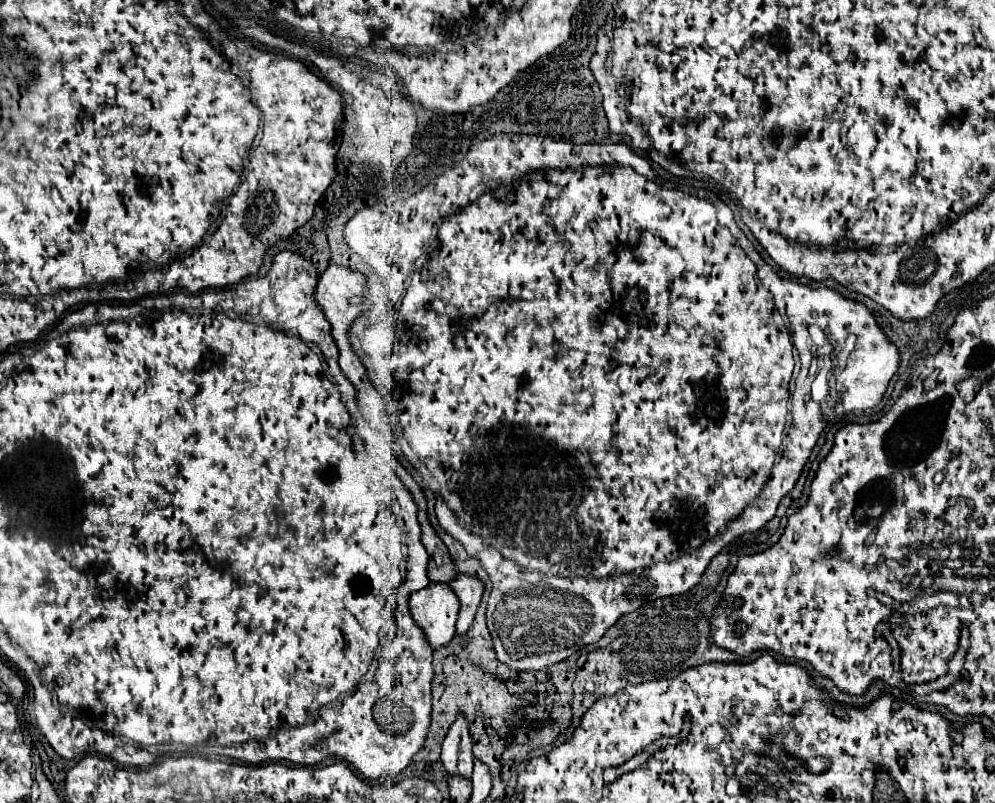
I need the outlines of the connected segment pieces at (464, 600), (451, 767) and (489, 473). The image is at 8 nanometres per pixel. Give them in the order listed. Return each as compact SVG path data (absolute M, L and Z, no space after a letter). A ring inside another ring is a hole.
M459 573L455 577L455 581L451 583L451 589L455 591L455 595L461 601L461 609L459 609L459 619L457 619L457 633L463 635L469 631L473 617L477 613L481 595L483 595L483 583L467 573Z
M457 717L451 725L441 751L441 763L449 775L471 777L473 773L473 753L471 753L471 735L467 729L465 717Z
M497 133L497 135L493 135L493 137L489 137L489 139L485 139L485 141L481 141L481 143L477 143L477 145L473 145L473 147L471 147L471 149L469 149L469 153L467 153L467 157L465 157L465 159L463 159L463 161L461 161L461 163L459 163L459 165L457 165L457 167L453 167L453 169L449 169L449 171L445 171L445 173L447 173L447 179L443 179L443 175L439 175L439 177L435 177L435 179L431 179L431 181L429 181L429 183L427 183L427 185L425 185L425 187L423 187L423 189L421 189L421 191L419 191L419 193L415 193L415 195L411 195L411 197L407 197L407 199L397 199L397 201L393 201L393 199L385 199L385 201L379 201L379 203L377 203L377 205L373 205L373 207L365 207L365 209L361 209L361 211L359 211L359 213L357 213L357 215L355 215L355 217L353 217L353 219L351 219L351 221L349 221L349 223L347 223L347 227L345 227L345 241L347 241L347 243L349 243L349 247L351 247L351 249L353 249L353 251L355 251L355 253L357 253L357 255L361 255L361 257L363 257L363 259L365 259L365 261L367 261L367 263L369 263L369 265L371 265L371 267L373 267L373 269L375 269L375 271L377 271L377 273L379 273L379 277L381 277L381 281L382 281L382 284L383 284L383 286L384 286L384 287L385 287L385 290L386 290L386 291L385 291L385 292L386 292L386 295L387 295L387 296L388 296L388 298L389 298L389 299L393 299L393 297L396 297L396 299L398 299L398 300L399 300L399 304L401 304L401 300L402 300L402 298L403 298L403 305L401 305L401 311L399 311L399 321L397 321L397 327L395 327L395 329L394 329L394 327L393 327L393 325L391 325L391 321L389 321L389 317L383 317L383 319L379 319L379 321L377 321L377 323L375 323L375 325L373 325L373 327L367 327L367 329L365 329L365 331L363 331L363 333L361 333L361 343L363 343L363 349L365 349L365 351L367 351L367 353L369 353L369 357L371 357L371 359L373 359L373 363L375 363L375 367L377 367L377 369L379 369L379 373L381 373L381 371L385 371L385 361L387 361L387 357L389 357L389 353L391 353L391 359L389 359L389 371L391 371L391 375L393 375L393 379L395 379L395 385L397 385L397 391L399 391L399 409L397 409L397 417L399 417L399 421L401 421L401 425L403 425L403 435L405 435L405 439L407 439L407 441L409 441L409 445L411 445L411 449L413 449L413 451L415 451L415 453L417 453L417 457L419 457L419 459L421 459L421 461L423 461L423 463L425 463L425 465L427 465L427 469L429 469L429 473L431 473L431 475L433 475L433 477L435 477L435 479L437 479L437 481L439 481L439 483L441 483L441 493L439 493L439 495L441 495L441 499L443 499L443 501L445 501L445 503L447 503L447 507L449 507L449 511L451 511L451 513L439 513L439 515L437 515L437 519L439 519L439 523L441 523L441 527L443 527L443 529L445 529L445 531L447 531L447 533L449 533L449 535L451 535L451 537L453 537L453 539L457 539L457 541L461 541L461 543L463 543L463 547L465 547L465 549L467 549L467 553L469 553L469 555L471 555L471 557L477 557L477 559L479 559L479 561L481 561L481 565L483 565L483 567L485 567L485 571L487 571L487 573L489 573L489 577L491 577L491 583L493 583L493 589L491 589L491 601L489 601L489 603L487 603L487 627L489 627L489 631L491 631L491 637L493 637L493 645L495 645L495 653L497 653L497 659L499 659L499 661L501 661L501 663L505 663L505 665L509 665L509 667L513 667L513 669L521 669L521 671L525 671L525 669L541 669L541 667L547 667L547 665L553 665L553 663L559 663L559 661L563 661L563 645L565 645L565 651L575 651L575 653L577 653L577 651L579 651L579 649L581 649L581 647L585 647L585 645L591 645L591 643L595 643L595 641L599 641L599 639L601 639L601 637L603 637L603 635L605 635L605 631L607 631L607 629L609 629L609 627L611 627L611 625L615 625L615 621L617 621L617 619L619 619L619 615L625 615L625 613L631 613L631 611L635 611L635 609L633 609L633 607L641 607L641 605L643 605L643 603L647 603L647 601L653 601L653 599L661 599L661 597L671 597L671 595L681 595L681 593L687 593L687 591L689 591L689 589L693 589L693 587L695 587L695 585L693 585L693 581L699 581L699 579L701 579L701 575L703 575L703 571L705 571L705 569L707 569L707 565L709 565L709 561L711 561L711 559L713 559L713 557L715 557L715 555L717 555L717 553L719 553L719 551L721 551L721 549L723 549L723 547L725 547L725 545L727 545L727 543L731 543L731 541L733 541L733 539L735 539L735 537L741 537L741 535L743 535L743 533L747 533L747 531L759 531L759 529L761 529L761 527L763 527L763 525L765 525L765 523L767 523L767 521L771 521L771 519L773 519L773 517L775 517L775 511L777 511L777 505L779 505L779 501L781 501L781 499L783 499L783 497L785 497L785 495L787 495L787 493L789 493L789 491L791 491L791 489L793 489L793 485L795 485L795 481L797 481L797 479L799 479L799 475L801 475L801 469L803 469L803 465L805 465L805 461L807 461L807 459L809 459L809 455L811 455L811 451L813 451L813 447L815 447L815 445L817 445L817 439L819 439L819 435L821 435L821 431L823 431L823 429L825 429L825 427L827 427L827 423L829 423L829 421L831 421L831 419L835 419L835 417L841 417L841 415L845 415L845 413L847 413L847 411L865 411L865 409L871 409L871 407L875 407L875 405L877 405L877 403L879 403L879 401L881 401L881 399L883 399L883 395L885 395L885 391L887 391L887 385L889 385L889 381L891 381L891 377L893 377L893 373L895 373L895 371L897 371L897 367L899 367L899 351L897 351L897 349L895 349L895 345L893 345L893 343L889 343L889 339L887 339L887 337L885 337L885 335L883 335L883 331L881 331L881 329L879 329L879 325L877 325L877 323L875 323L875 319L873 319L873 315L871 315L871 313L869 313L869 311L867 311L867 309L865 309L865 305L861 305L861 303L857 303L857 301L849 301L849 299L845 299L845 297L841 297L841 295L839 295L839 293L837 293L837 291L833 291L833 289L829 289L829 287L821 287L821 289L811 289L811 287L807 287L807 285L801 285L801 283L799 283L799 281L795 281L795 279L781 279L781 277L777 277L777 273L775 273L775 271L773 271L773 269L771 269L771 267L767 267L767 265L765 265L765 263L763 263L763 261L761 261L761 259L759 259L759 269L757 269L757 267L755 267L755 263L753 263L753 261L751 261L751 259L749 259L749 257L747 257L747 255L745 255L745 251L743 251L743 249L741 249L741 247L739 247L739 243L737 243L737 239L735 239L735 237L733 237L733 235L731 235L731 233L729 233L729 229L727 229L727 227L721 227L721 225L719 225L719 223L717 223L717 217L715 217L715 207L713 207L713 205L711 205L711 203L709 203L709 201L705 201L705 199L699 199L699 197L693 197L693 195L685 195L685 193L681 193L681 191L677 191L677 189L667 189L667 187L661 187L661 185L657 185L657 183L655 183L655 181L651 181L651 179L647 179L647 177L643 177L643 175L639 175L639 173L647 173L647 167L643 167L643 161L641 161L641 157L639 157L639 155L635 155L635 151L633 151L633 149L629 149L629 147L627 147L627 145L625 145L625 143L611 143L611 145L605 145L605 143L585 143L585 145L571 145L571 143L563 143L563 141L553 141L553 143L551 143L551 138L550 138L550 137L543 137L543 136L539 136L539 135L532 135L532 134L524 134L524 135L522 135L522 134L507 134L507 133ZM583 165L627 165L627 167L631 167L631 169L627 169L627 167L583 167ZM412 273L413 273L413 281L411 281L411 285L409 285L409 289L407 289L407 282L405 282L405 281L406 281L406 280L407 280L407 279L409 279L409 276L410 276L410 275L411 275L411 274L412 274ZM771 295L773 295L773 299L777 299L777 305L779 305L779 303L781 303L781 305L785 305L785 315L787 315L787 317L789 317L789 329L791 329L791 337L789 337L789 333L787 333L787 327L785 327L785 323L783 323L783 319L781 319L781 315L779 315L779 311L777 311L777 309L775 309L775 303L773 303L773 301L771 301ZM791 339L793 339L793 345L795 345L795 349L797 349L797 351L799 351L799 359L801 359L801 371L799 371L799 377L797 377L797 381L795 381L795 389L793 389L793 391L791 391L791 393L789 393L789 379L791 379L791 373L793 373L793 367L795 367L795 359L793 359L793 345L791 345ZM789 397L791 397L791 403L793 403L793 411L791 411L791 415L793 415L793 423L791 423L791 429L789 429L789 431L787 431L787 437L785 437L785 439L783 439L783 429L785 429L785 415L787 415L787 401L789 401ZM687 489L703 489L703 497L699 497L699 495L695 495L695 493L685 493L685 491L687 491ZM657 561L659 561L659 563L661 563L661 567L663 567L663 569L661 569L661 573L663 573L663 577L651 577L651 579L649 579L649 577L647 577L647 579L641 579L641 573L643 573L643 569L649 569L649 567L653 567L653 565L651 565L651 563L657 563ZM639 581L649 581L649 583L647 583L647 589L645 589L645 593L641 593L641 589L639 589Z

